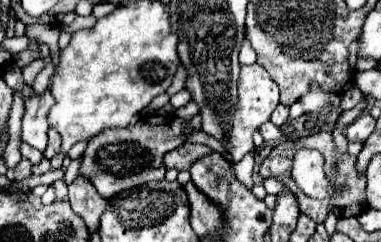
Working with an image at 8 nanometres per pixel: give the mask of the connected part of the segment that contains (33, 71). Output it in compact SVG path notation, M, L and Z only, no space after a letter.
M40 59L32 61L30 65L26 65L26 67L22 69L22 77L24 77L24 83L26 83L28 87L32 87L32 83L34 83L34 79L36 79L36 75L38 75L42 69L44 69L44 61L40 61Z

